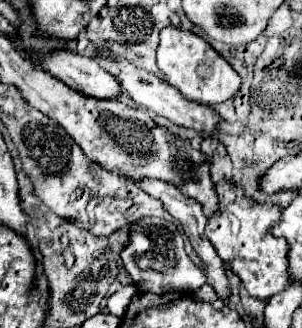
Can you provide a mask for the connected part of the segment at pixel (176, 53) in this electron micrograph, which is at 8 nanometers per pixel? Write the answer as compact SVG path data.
M166 27L160 33L158 69L164 73L164 81L178 89L182 97L202 105L224 103L240 91L240 75L212 49L212 45L192 31L178 27Z

